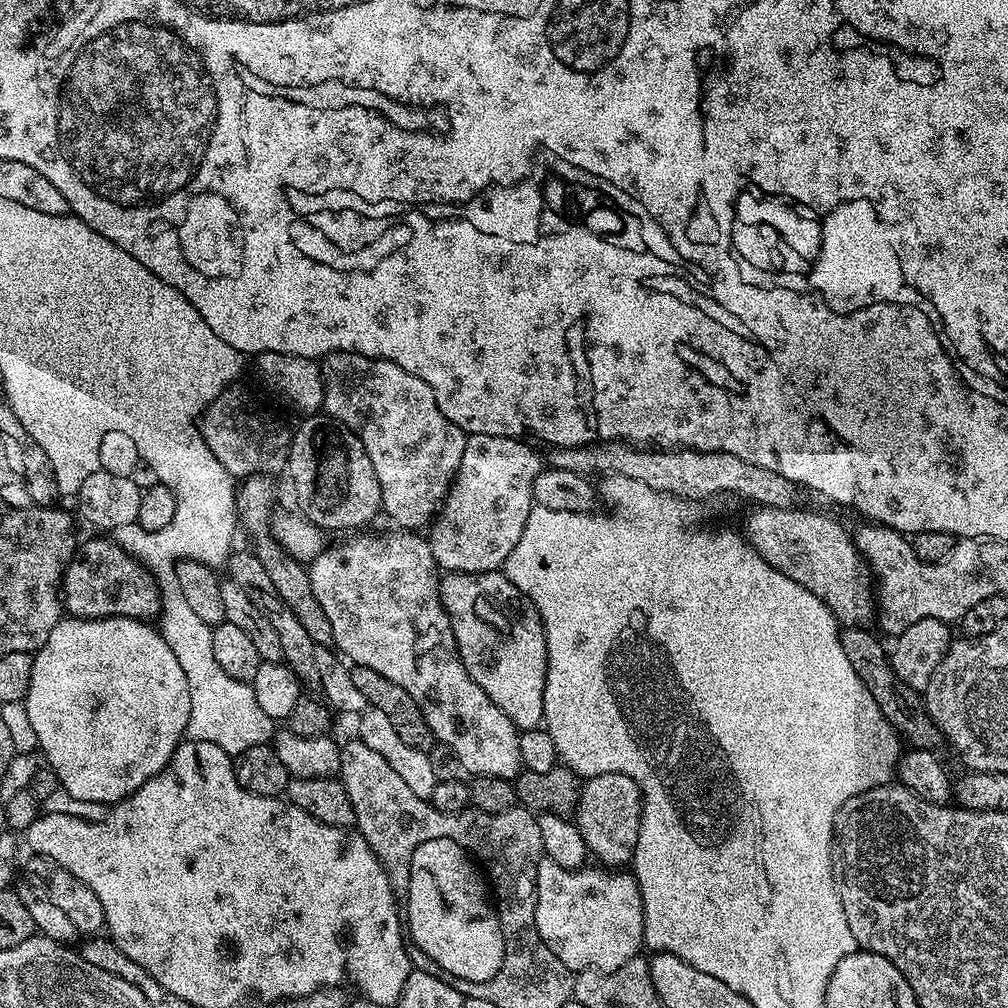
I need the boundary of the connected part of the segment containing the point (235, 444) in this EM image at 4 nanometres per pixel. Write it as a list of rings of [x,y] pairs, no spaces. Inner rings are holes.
[[[229,386],[218,393],[198,421],[210,454],[226,466],[233,478],[283,473],[288,467],[293,429],[287,428],[270,409],[263,408],[246,389],[236,387],[240,386]]]

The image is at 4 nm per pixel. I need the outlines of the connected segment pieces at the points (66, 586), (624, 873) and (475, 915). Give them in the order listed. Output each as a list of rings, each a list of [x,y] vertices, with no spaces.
[[[112,538],[88,540],[79,545],[68,564],[62,581],[62,604],[67,615],[81,620],[97,620],[107,616],[129,616],[151,621],[162,611],[158,581],[140,561],[119,547]]]
[[[543,859],[538,866],[538,906],[536,929],[542,942],[574,974],[577,972],[613,972],[618,966],[626,966],[630,958],[641,951],[644,944],[644,911],[642,894],[636,877],[628,870],[613,870],[608,866],[563,868],[558,862]]]
[[[448,836],[422,842],[422,846],[418,846],[412,855],[407,881],[406,928],[410,933],[411,943],[413,945],[416,943],[437,964],[435,967],[441,973],[449,972],[449,974],[444,974],[451,977],[453,981],[486,982],[494,978],[494,974],[498,974],[502,966],[504,935],[500,929],[497,909],[490,899],[489,885],[481,869],[474,863],[473,857],[469,856],[462,846],[458,846],[458,842],[454,842]]]

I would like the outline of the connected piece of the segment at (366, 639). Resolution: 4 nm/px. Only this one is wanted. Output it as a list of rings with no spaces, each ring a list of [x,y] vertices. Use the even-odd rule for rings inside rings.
[[[396,530],[393,536],[360,535],[364,534],[353,535],[356,536],[353,540],[348,540],[345,544],[336,544],[333,548],[331,546],[325,547],[310,561],[310,567],[308,568],[308,577],[310,578],[310,586],[314,590],[314,598],[318,598],[319,604],[326,614],[326,619],[330,622],[332,644],[338,649],[339,655],[347,658],[353,665],[378,670],[378,674],[382,674],[382,678],[390,678],[390,682],[398,682],[398,686],[402,686],[402,690],[406,690],[406,694],[410,694],[410,698],[414,698],[414,702],[418,702],[433,737],[453,751],[465,773],[472,776],[493,776],[494,778],[506,778],[515,781],[522,771],[520,732],[514,726],[514,722],[510,722],[510,718],[506,718],[506,714],[502,714],[502,710],[498,710],[498,706],[494,706],[494,702],[490,702],[486,690],[482,690],[482,686],[478,686],[478,682],[474,682],[474,678],[470,678],[470,674],[458,654],[454,642],[454,630],[450,626],[450,618],[446,614],[444,603],[440,597],[441,573],[432,557],[427,539],[423,535],[420,537],[420,534],[412,530]]]

